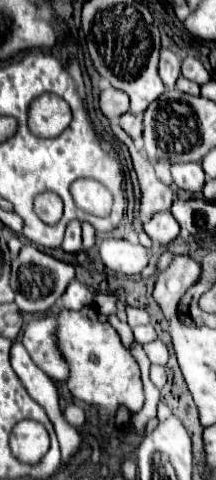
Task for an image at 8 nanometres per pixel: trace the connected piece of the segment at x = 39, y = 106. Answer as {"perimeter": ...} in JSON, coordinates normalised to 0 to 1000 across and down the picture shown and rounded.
{"perimeter":[[[190,198],[144,215],[134,231],[134,265],[162,281],[255,285],[273,281],[310,256],[329,252],[329,227],[292,206],[255,198]]]}

